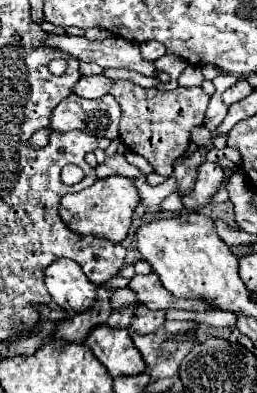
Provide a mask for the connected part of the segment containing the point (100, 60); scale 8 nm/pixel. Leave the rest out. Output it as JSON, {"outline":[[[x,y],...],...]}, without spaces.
{"outline":[[[49,34],[47,38],[49,46],[57,46],[59,50],[65,50],[73,54],[81,62],[95,62],[99,66],[111,66],[111,68],[129,68],[135,72],[141,72],[145,76],[155,78],[157,68],[153,62],[145,60],[139,52],[139,44],[133,44],[125,38],[105,38],[99,42],[91,42],[85,36],[55,36]]]}

